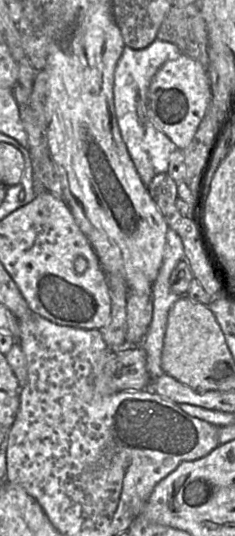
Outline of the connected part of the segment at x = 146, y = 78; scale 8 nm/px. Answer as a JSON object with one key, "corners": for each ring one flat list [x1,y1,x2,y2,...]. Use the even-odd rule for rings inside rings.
{"corners":[[155,39,143,49,124,46,114,71,113,100,117,123,135,168,146,187,154,176,167,173,169,160,176,145,150,121,147,115,147,92,155,73,169,60,181,55,173,43]]}

